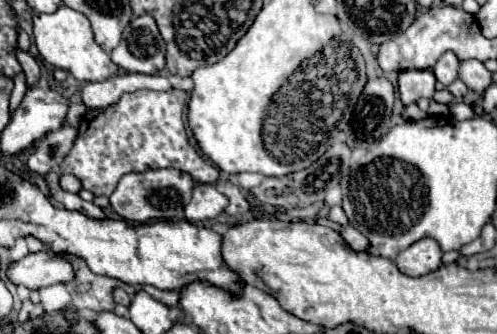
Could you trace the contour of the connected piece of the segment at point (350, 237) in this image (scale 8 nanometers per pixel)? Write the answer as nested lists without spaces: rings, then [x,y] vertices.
[[[317,219],[317,223],[325,225],[325,227],[333,229],[333,231],[337,231],[351,249],[355,249],[355,251],[367,251],[369,249],[367,237],[363,233],[359,233],[355,227],[351,227],[351,225],[337,225],[337,223],[329,221],[329,219]]]

